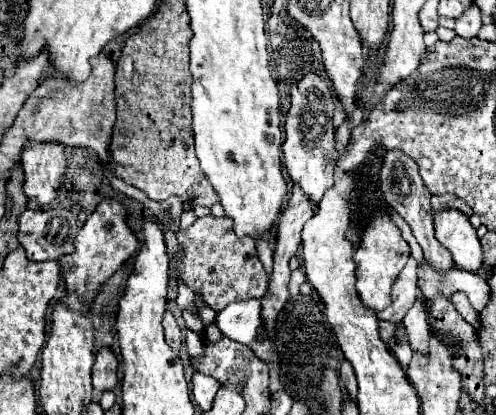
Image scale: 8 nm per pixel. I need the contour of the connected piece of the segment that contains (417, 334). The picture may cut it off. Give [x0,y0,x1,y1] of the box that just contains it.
[402,297,430,353]

